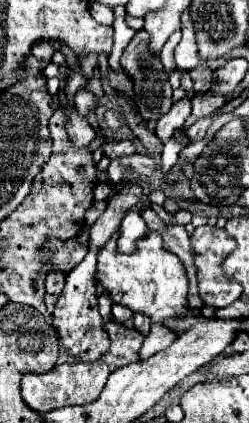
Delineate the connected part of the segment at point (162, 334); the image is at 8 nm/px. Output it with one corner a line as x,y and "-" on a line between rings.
153,324
151,326
151,332
147,334
147,338
143,342
143,348
141,348
139,358
149,358
149,356
157,354
159,350
171,346
175,338
177,338
177,332
173,328
165,326
165,324

